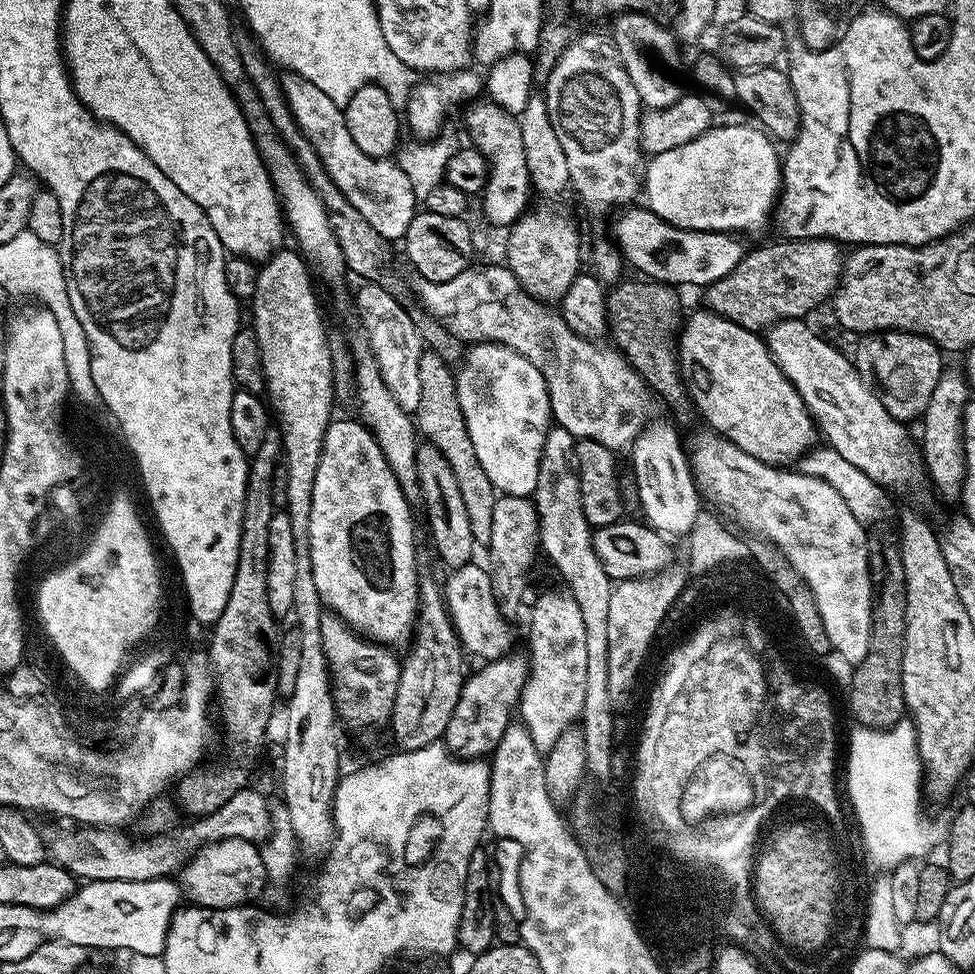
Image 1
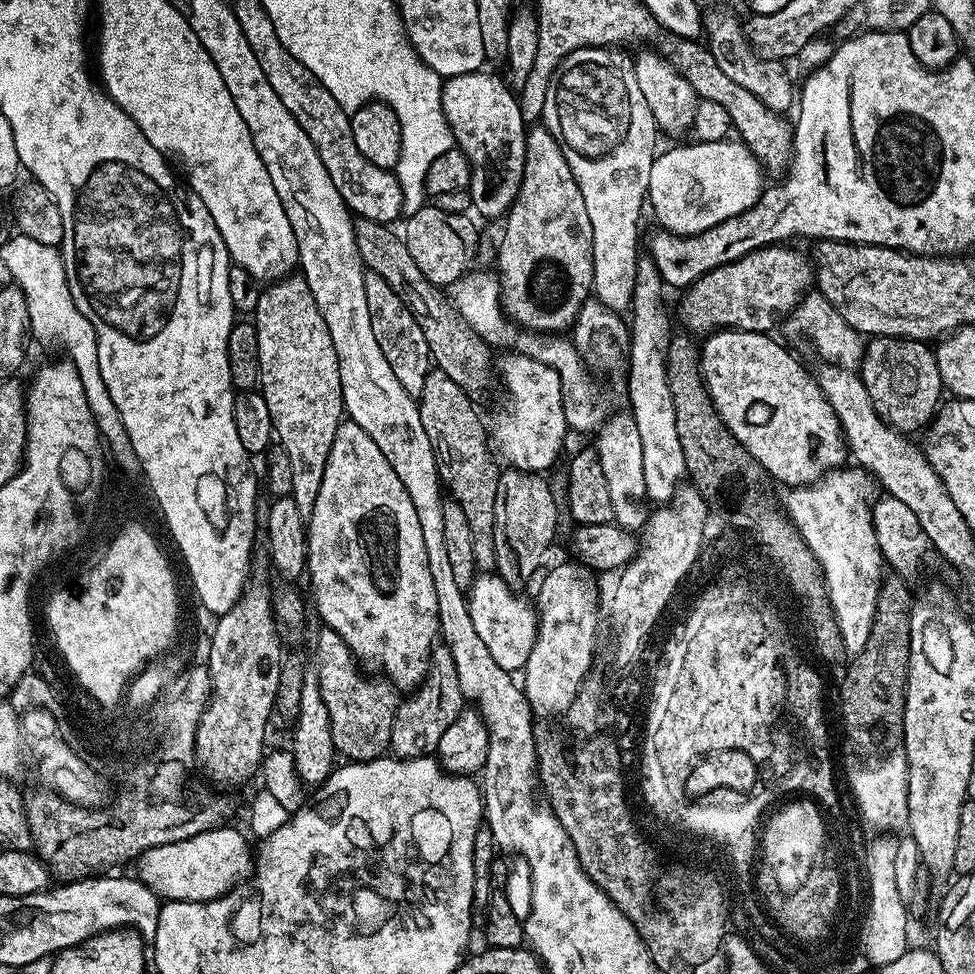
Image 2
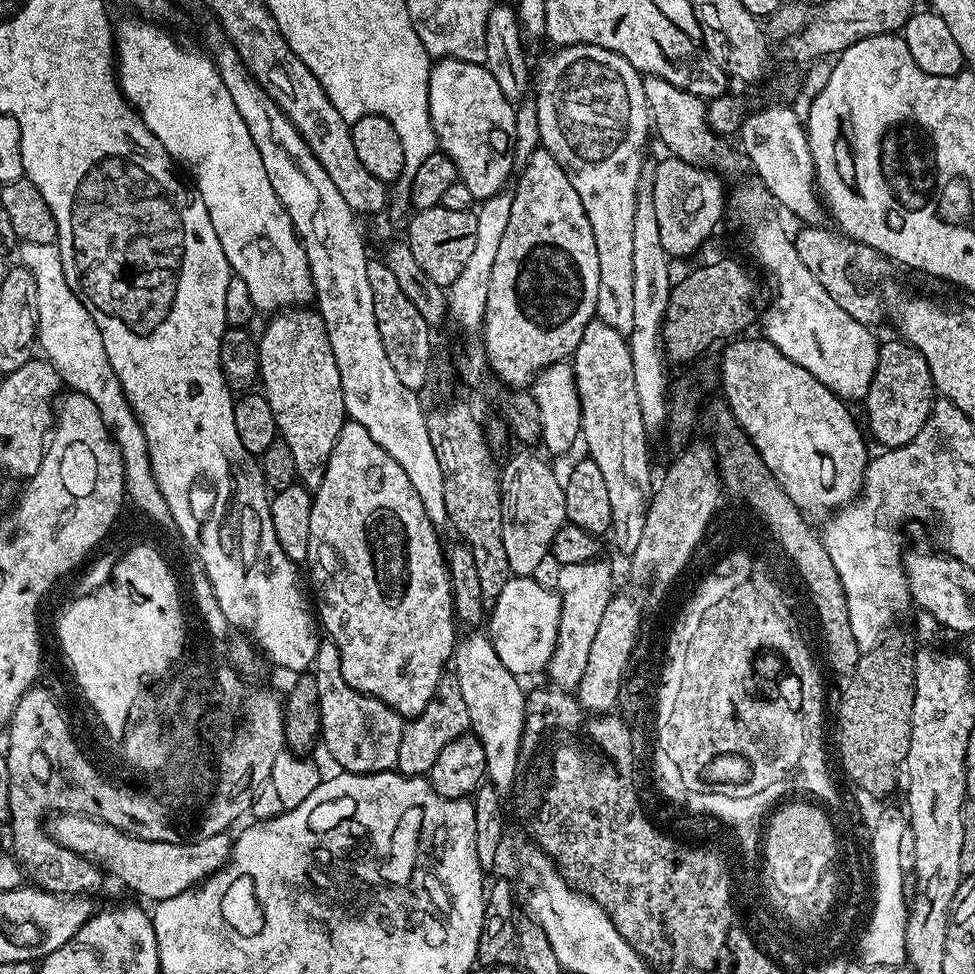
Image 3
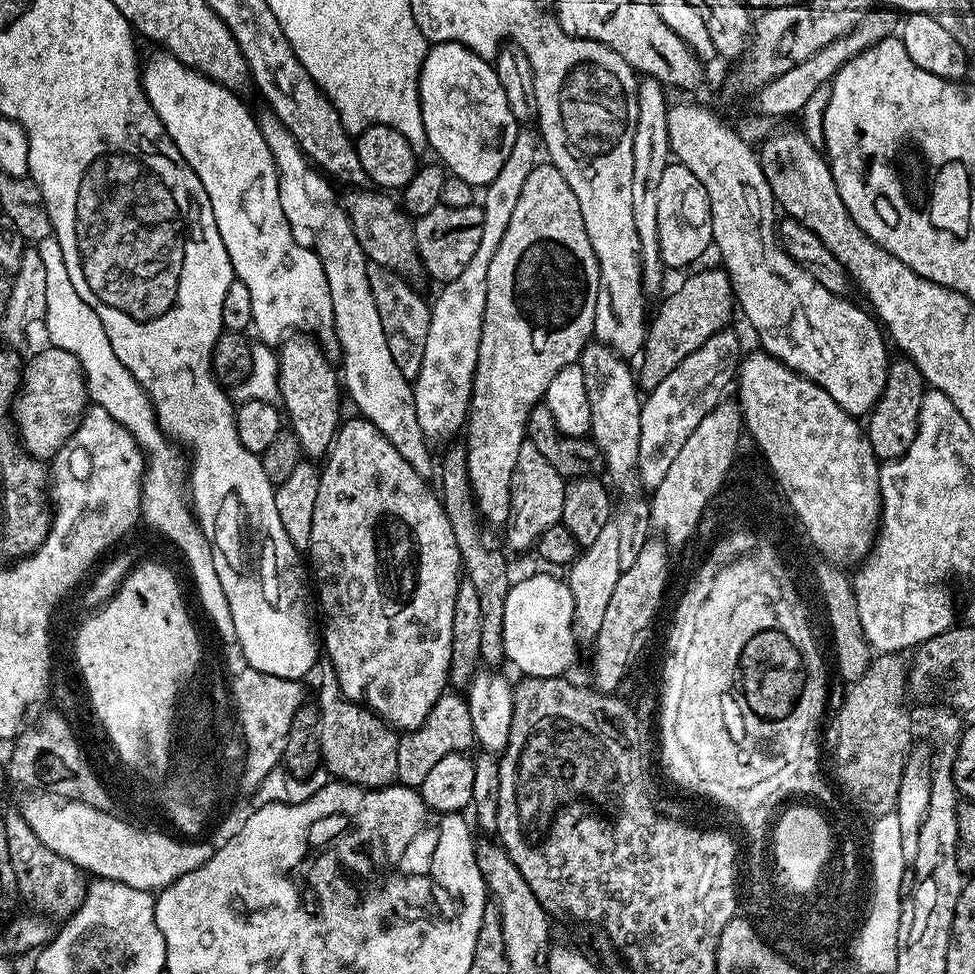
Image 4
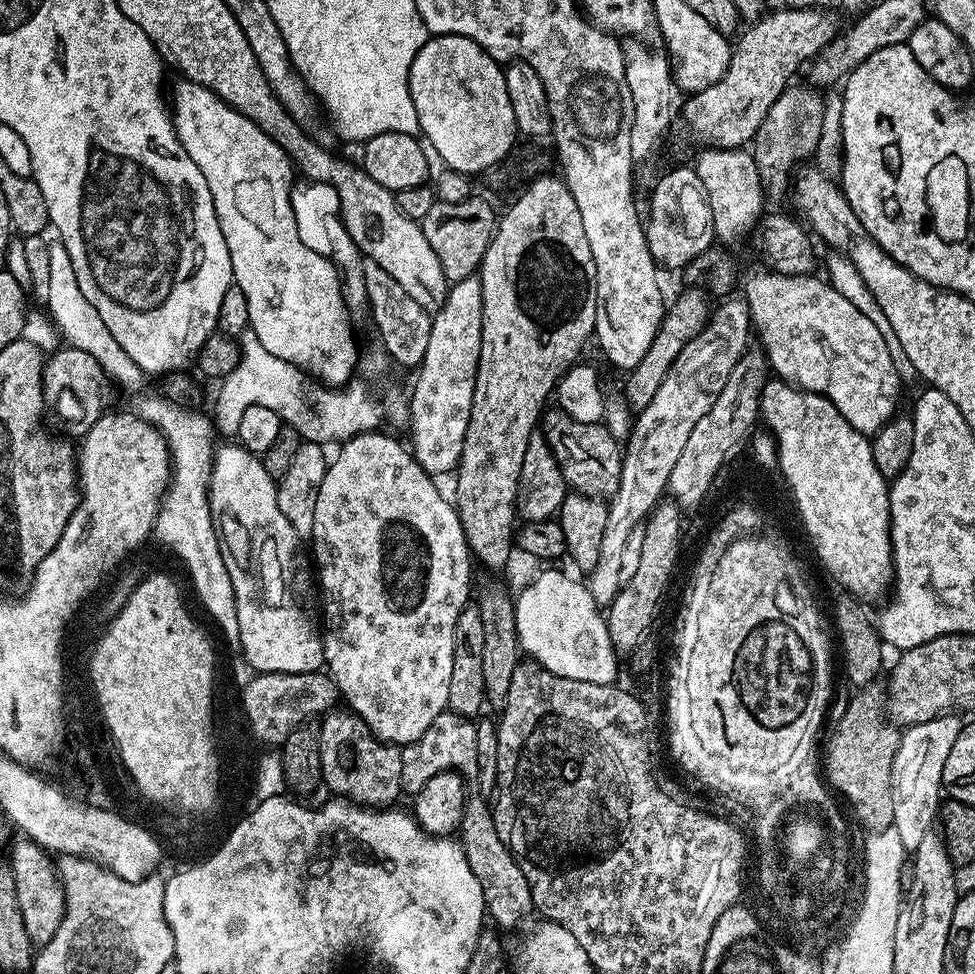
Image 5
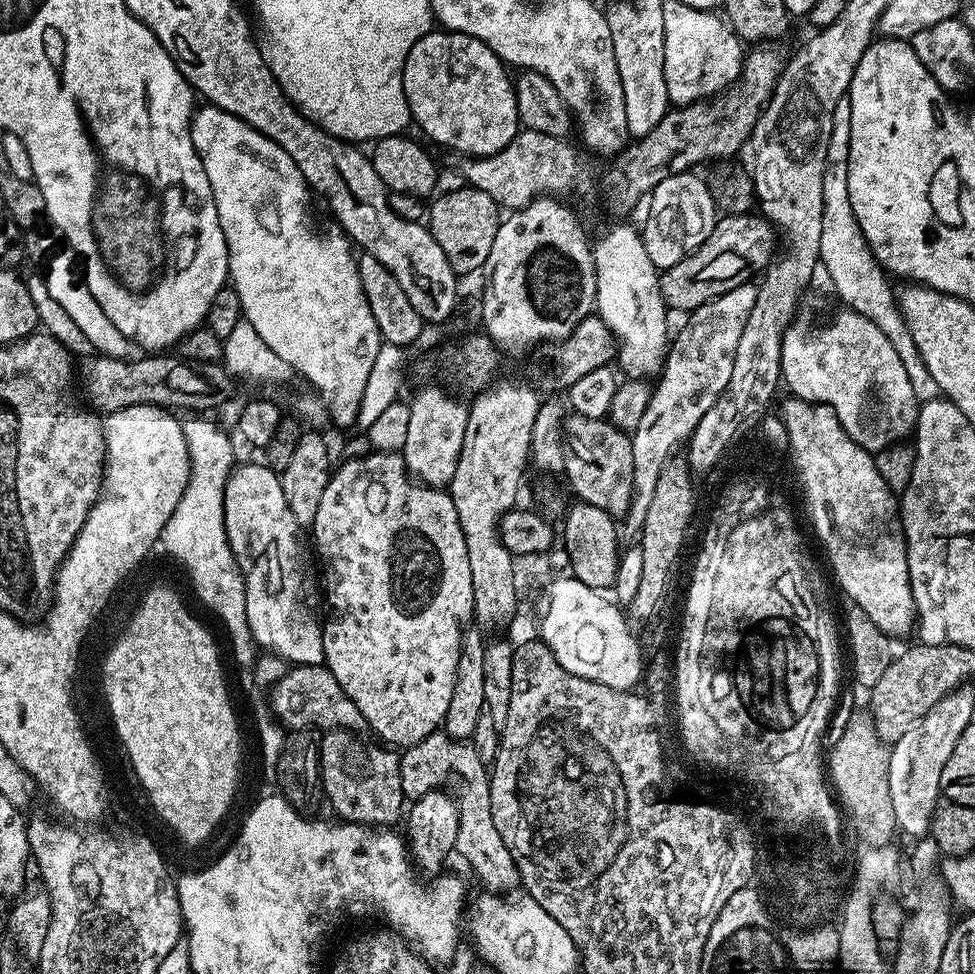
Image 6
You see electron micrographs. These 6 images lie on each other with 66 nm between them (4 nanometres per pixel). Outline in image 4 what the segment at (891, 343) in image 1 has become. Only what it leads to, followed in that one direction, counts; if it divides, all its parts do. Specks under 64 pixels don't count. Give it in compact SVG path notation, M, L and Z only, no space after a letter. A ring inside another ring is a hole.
M893 359L889 363L882 394L876 399L872 411L866 416L868 441L874 450L877 461L880 462L900 460L902 454L906 454L906 450L910 450L910 442L914 442L914 434L918 434L918 426L920 425L922 398L926 391L924 376L918 370L918 366L914 366L912 360L899 359Z

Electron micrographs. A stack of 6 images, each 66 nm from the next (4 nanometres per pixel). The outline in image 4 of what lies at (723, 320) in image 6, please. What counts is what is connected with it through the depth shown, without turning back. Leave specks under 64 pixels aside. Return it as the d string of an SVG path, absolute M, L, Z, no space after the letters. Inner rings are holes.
M732 330L714 334L710 338L706 338L706 342L702 346L698 346L698 350L694 350L694 354L682 358L682 362L678 362L678 366L674 370L670 370L670 374L666 374L665 380L658 382L658 386L643 397L640 405L638 470L636 472L645 489L648 487L648 490L655 490L660 485L662 478L666 478L666 473L670 471L670 465L673 464L674 458L682 451L686 438L690 438L690 434L694 434L698 422L702 422L702 418L706 418L706 414L710 414L710 410L717 408L725 399L724 391L727 390L728 383L730 383L729 388L733 383L734 373L737 371L741 356L740 340L732 333ZM610 522L602 526L598 538L586 545L567 569L566 583L574 598L572 627L576 629L577 637L581 641L595 641L598 629L602 626L602 618L606 614L606 605L614 594L614 586L618 586L621 571L618 562L618 526L615 522Z

